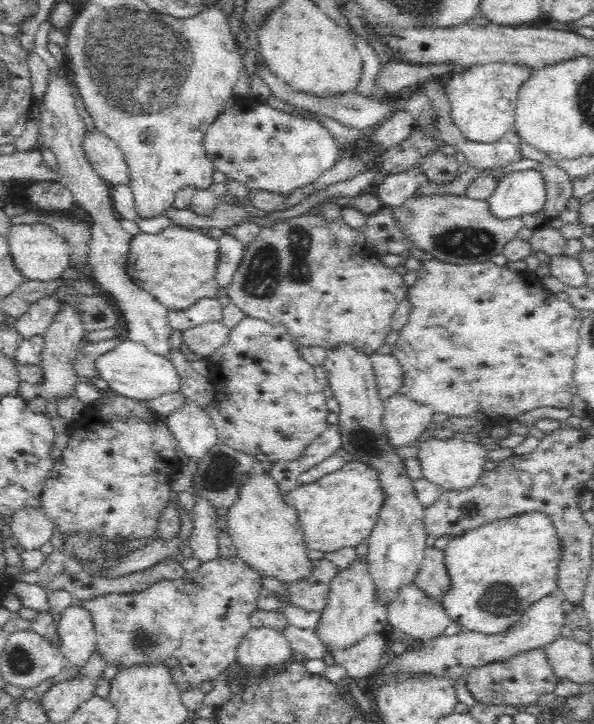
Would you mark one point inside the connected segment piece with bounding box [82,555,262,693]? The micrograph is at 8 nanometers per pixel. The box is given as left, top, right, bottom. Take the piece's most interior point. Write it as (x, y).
(193, 625)

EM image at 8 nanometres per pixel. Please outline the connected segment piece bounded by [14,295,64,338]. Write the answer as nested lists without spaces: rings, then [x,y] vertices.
[[[44,296],[27,308],[27,312],[17,319],[14,327],[24,338],[37,334],[44,335],[54,322],[62,304],[64,301],[56,296]]]

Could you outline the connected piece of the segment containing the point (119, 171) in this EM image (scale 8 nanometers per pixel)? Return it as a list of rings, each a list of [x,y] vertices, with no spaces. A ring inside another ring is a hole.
[[[98,129],[84,134],[84,153],[94,170],[109,185],[128,185],[130,171],[122,149]]]

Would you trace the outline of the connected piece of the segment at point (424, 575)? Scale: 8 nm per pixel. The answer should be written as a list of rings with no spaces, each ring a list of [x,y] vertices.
[[[434,547],[426,548],[422,568],[418,570],[414,583],[422,592],[439,600],[450,590],[450,575],[442,550]]]

